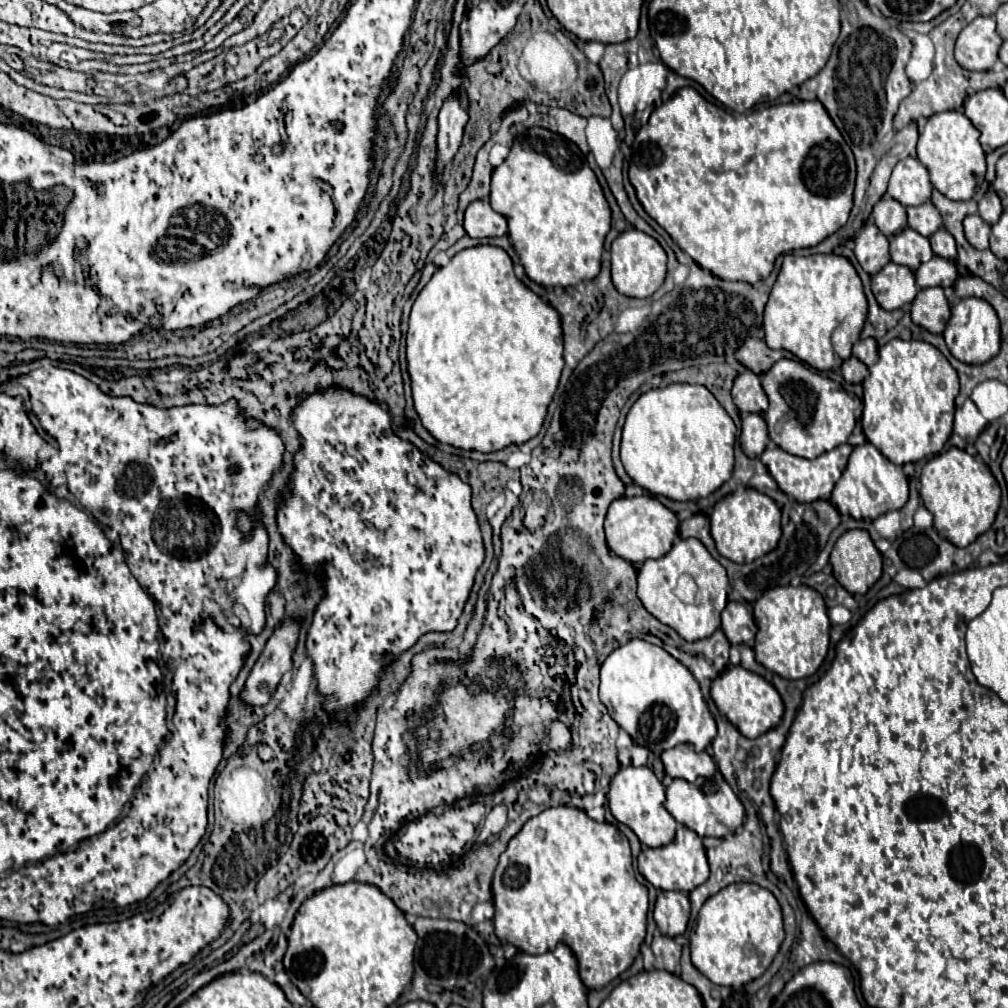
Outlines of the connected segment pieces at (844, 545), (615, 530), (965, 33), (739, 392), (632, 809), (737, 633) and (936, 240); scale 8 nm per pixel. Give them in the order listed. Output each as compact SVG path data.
M847 530L835 542L829 564L833 566L833 576L849 594L865 594L881 578L881 568L883 568L881 554L865 530Z
M653 496L617 498L615 502L611 502L605 518L605 536L609 550L623 560L629 560L631 564L643 564L649 558L665 556L673 546L677 528L677 516Z
M979 16L961 30L955 44L955 60L965 70L991 70L1001 42L995 32L995 20Z
M745 370L735 378L733 384L733 402L741 412L755 412L761 414L767 410L767 396L761 388L759 376L751 370Z
M627 766L627 768L621 768L611 778L609 792L607 792L607 804L611 814L615 816L617 822L629 826L637 834L639 842L649 848L667 846L667 842L671 842L671 838L675 836L677 822L667 812L663 802L665 802L665 786L657 780L653 770L647 766L639 766L639 768Z
M727 602L721 612L723 632L731 644L753 644L755 640L755 620L753 614L741 602Z
M939 228L931 238L931 248L935 256L947 258L947 260L955 260L957 258L957 248L955 248L955 240L951 234L947 234L945 228Z

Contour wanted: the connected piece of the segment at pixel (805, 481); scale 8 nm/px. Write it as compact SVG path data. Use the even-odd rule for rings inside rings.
M841 444L831 452L825 452L825 454L817 456L817 458L813 458L813 460L807 460L807 458L793 456L789 452L781 450L781 448L771 448L771 450L767 448L761 454L761 462L769 470L769 474L777 480L779 488L787 496L795 498L797 502L815 502L815 500L829 500L833 486L837 484L837 480L841 478L843 470L847 466L851 450L853 450L851 444Z

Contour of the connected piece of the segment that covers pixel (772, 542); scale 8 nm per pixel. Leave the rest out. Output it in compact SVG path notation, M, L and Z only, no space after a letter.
M745 488L743 492L731 494L723 502L715 504L711 514L711 536L721 556L737 564L753 562L763 554L775 550L781 538L781 512L769 496L753 488Z

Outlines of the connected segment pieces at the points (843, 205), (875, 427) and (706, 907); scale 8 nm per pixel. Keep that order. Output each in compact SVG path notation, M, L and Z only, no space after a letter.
M685 86L677 90L663 106L653 110L648 122L642 126L632 144L632 151L639 151L631 164L629 164L629 180L637 190L637 198L647 210L647 214L667 230L667 234L673 238L673 242L679 244L681 250L685 250L701 268L709 270L717 278L723 280L733 280L733 282L749 282L755 284L763 278L767 278L773 270L775 258L783 252L799 250L799 248L811 248L823 242L827 236L835 234L849 218L849 210L853 206L853 188L855 188L855 158L833 124L831 116L827 114L825 106L819 100L799 100L799 102L789 102L789 104L775 104L775 106L764 106L764 109L755 110L749 116L745 114L729 114L725 108L707 102L695 88Z
M895 338L879 348L879 360L863 382L863 432L887 460L899 466L939 454L953 432L957 392L957 374L935 346Z
M749 882L729 884L701 906L691 940L691 962L713 984L739 990L759 978L773 962L783 942L781 906L775 896Z

